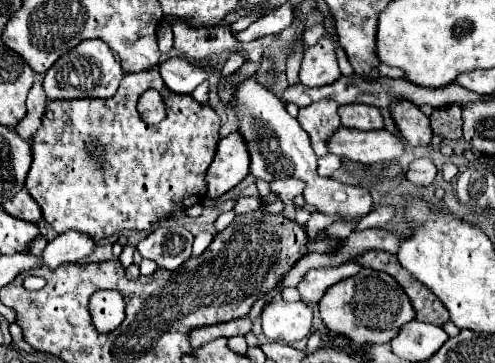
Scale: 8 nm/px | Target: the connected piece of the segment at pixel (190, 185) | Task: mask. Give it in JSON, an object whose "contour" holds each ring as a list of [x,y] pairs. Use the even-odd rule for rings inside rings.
{"contour":[[[158,69],[130,73],[122,79],[118,93],[106,101],[48,101],[42,125],[34,135],[32,167],[26,177],[26,189],[42,209],[46,223],[56,233],[70,229],[90,235],[94,241],[106,239],[122,229],[150,229],[160,217],[202,203],[206,185],[204,175],[210,167],[218,137],[220,117],[208,103],[198,103],[192,95],[178,95],[166,89]],[[156,89],[166,103],[166,119],[158,125],[146,125],[136,113],[136,101],[142,91]]]}

